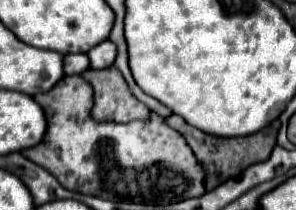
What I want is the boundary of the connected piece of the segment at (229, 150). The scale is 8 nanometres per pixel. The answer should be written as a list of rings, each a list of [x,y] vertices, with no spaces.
[[[174,115],[170,119],[166,119],[166,123],[176,129],[178,133],[184,135],[186,143],[192,147],[196,159],[202,163],[204,171],[206,171],[206,189],[212,191],[216,189],[220,183],[238,177],[244,173],[244,169],[248,169],[252,163],[260,163],[266,161],[266,157],[270,157],[272,149],[276,147],[276,135],[278,135],[278,123],[268,125],[266,129],[262,129],[262,133],[254,133],[250,137],[236,137],[236,139],[224,139],[224,137],[214,137],[214,135],[206,135],[200,129],[188,125],[182,117]]]

